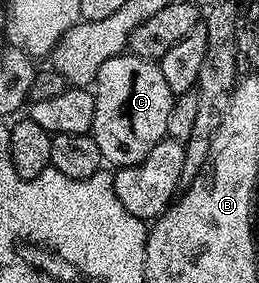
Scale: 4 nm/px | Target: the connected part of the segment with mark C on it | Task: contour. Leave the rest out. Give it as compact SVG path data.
M131 53L115 55L98 69L94 84L94 125L91 135L98 141L105 164L113 168L133 167L143 161L165 139L174 98L159 62Z

